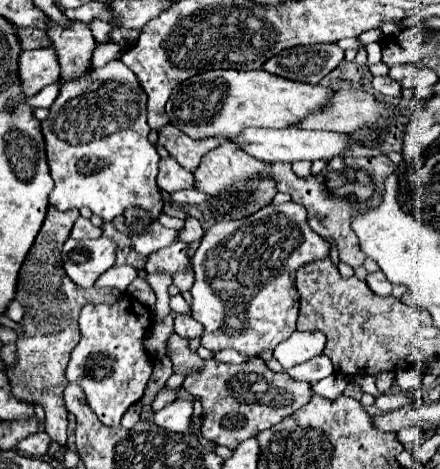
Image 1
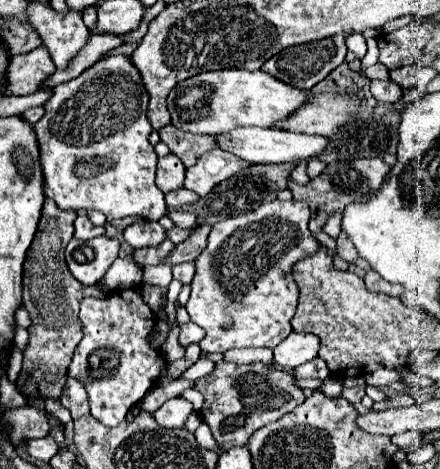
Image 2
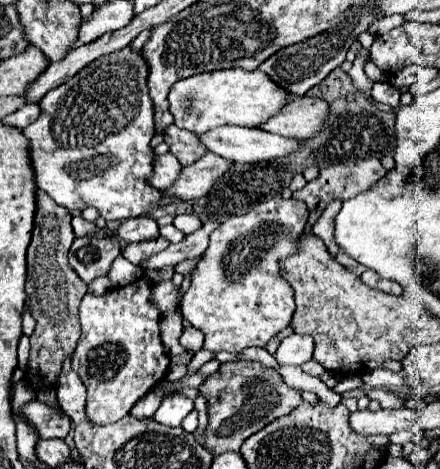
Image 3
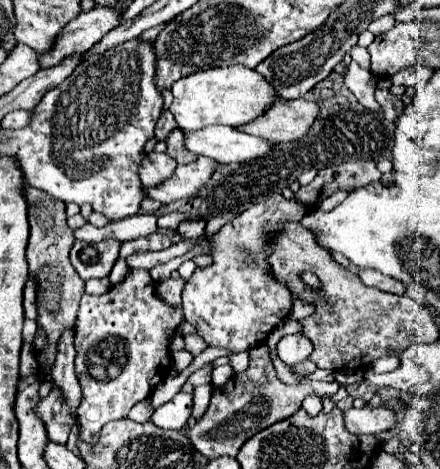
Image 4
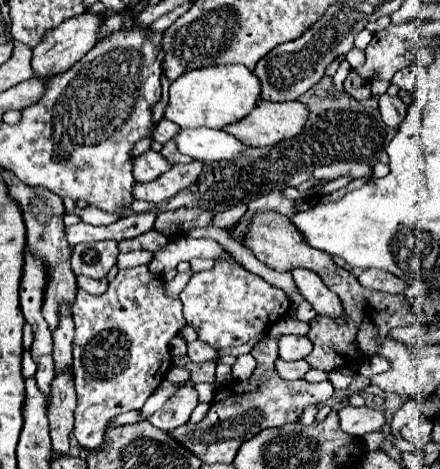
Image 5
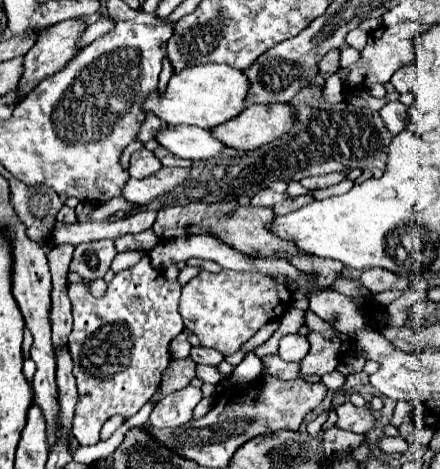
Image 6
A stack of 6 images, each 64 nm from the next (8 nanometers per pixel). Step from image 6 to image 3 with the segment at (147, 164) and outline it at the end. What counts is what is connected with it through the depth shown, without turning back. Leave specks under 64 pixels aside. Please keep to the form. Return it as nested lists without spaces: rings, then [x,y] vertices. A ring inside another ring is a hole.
[[[166,152],[166,154],[162,154],[162,156],[156,156],[154,176],[152,176],[150,184],[152,184],[154,188],[158,188],[160,192],[164,192],[164,190],[172,188],[172,184],[178,180],[180,170],[182,170],[182,166],[180,166],[180,162],[176,160],[174,154]]]

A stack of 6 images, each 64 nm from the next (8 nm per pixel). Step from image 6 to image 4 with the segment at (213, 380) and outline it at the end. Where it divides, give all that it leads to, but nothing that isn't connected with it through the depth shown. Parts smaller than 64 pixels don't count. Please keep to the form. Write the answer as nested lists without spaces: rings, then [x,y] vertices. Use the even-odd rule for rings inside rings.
[[[206,364],[204,368],[196,370],[196,372],[192,374],[192,386],[202,386],[202,384],[210,384],[211,374],[212,374],[212,364]]]

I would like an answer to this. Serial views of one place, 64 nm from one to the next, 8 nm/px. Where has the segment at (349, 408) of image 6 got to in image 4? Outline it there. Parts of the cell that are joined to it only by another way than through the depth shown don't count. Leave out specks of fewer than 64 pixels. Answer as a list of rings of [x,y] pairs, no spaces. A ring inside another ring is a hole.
[[[350,408],[344,412],[346,428],[352,434],[380,434],[400,426],[400,416],[388,408]]]

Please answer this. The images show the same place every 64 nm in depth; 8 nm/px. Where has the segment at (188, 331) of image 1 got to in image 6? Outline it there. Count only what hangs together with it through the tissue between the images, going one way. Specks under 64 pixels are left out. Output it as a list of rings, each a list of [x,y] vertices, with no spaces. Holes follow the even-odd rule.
[[[192,346],[190,350],[190,358],[196,362],[196,364],[210,364],[210,366],[218,366],[224,356],[214,350],[214,348],[206,348],[206,346]]]

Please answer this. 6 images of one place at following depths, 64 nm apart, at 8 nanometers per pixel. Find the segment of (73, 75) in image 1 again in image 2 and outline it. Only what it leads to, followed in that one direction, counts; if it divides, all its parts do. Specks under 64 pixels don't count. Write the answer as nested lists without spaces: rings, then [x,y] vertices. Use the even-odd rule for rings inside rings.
[[[32,2],[28,10],[30,22],[44,40],[56,68],[68,68],[70,60],[88,44],[90,32],[82,22],[82,14],[70,10],[68,14],[60,14],[52,8]]]

